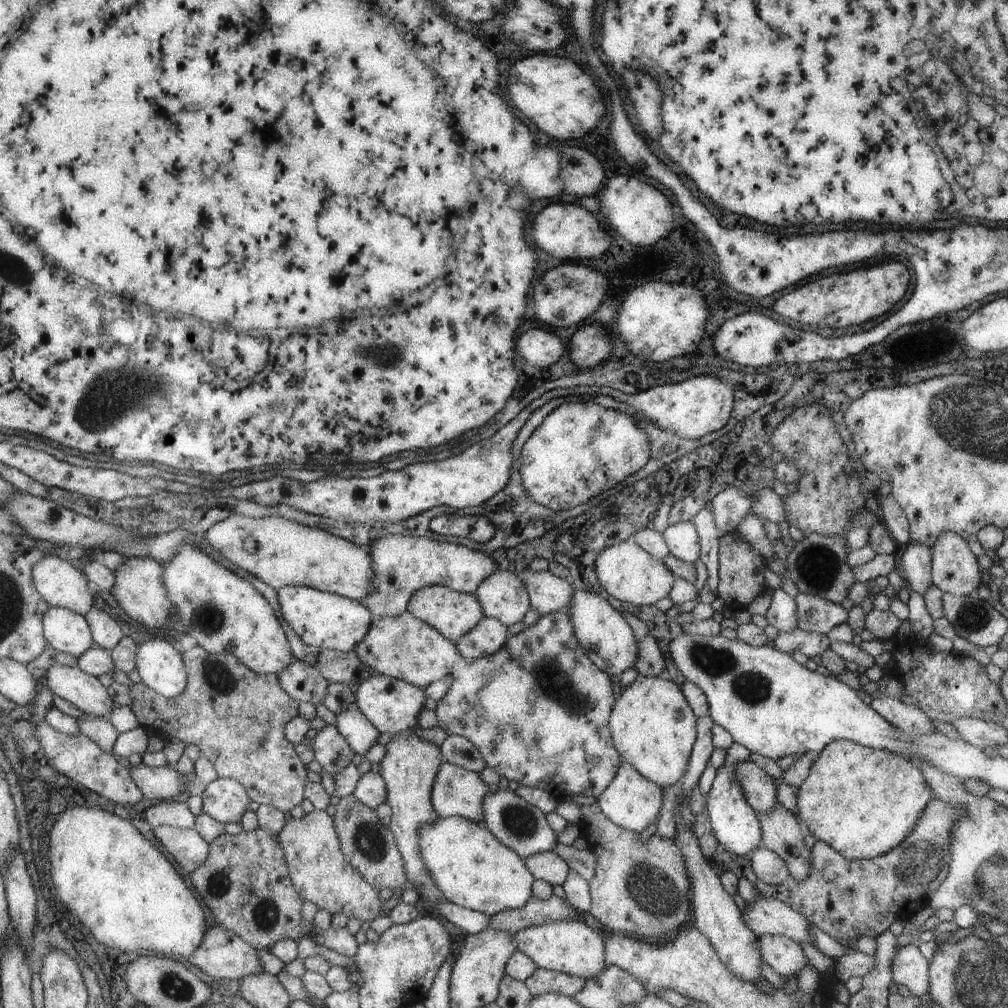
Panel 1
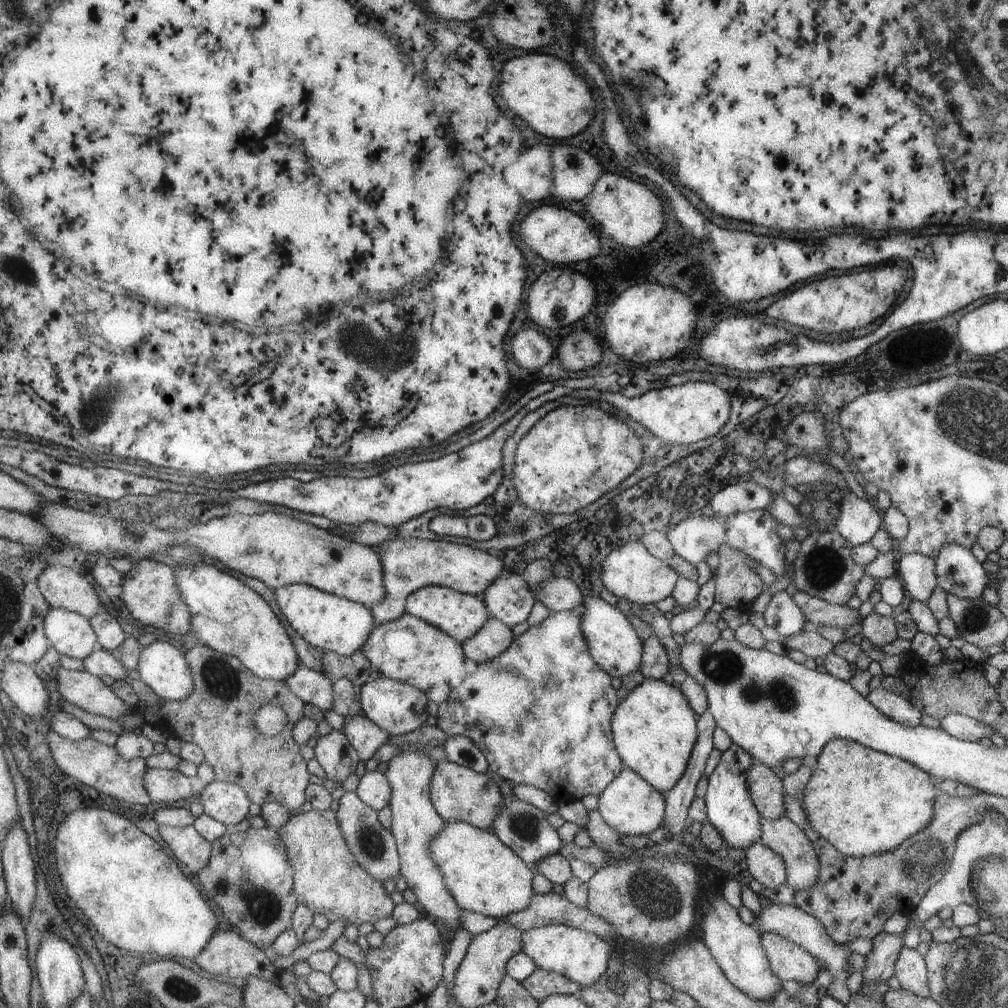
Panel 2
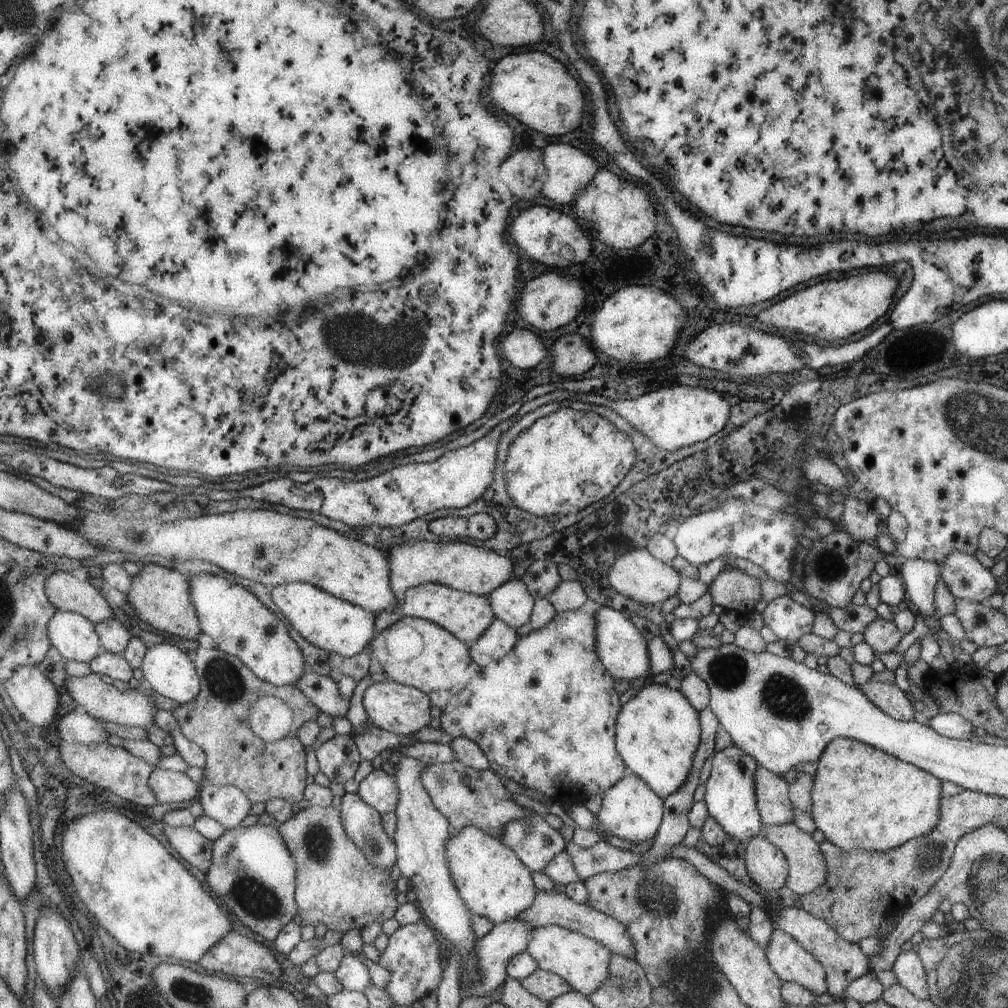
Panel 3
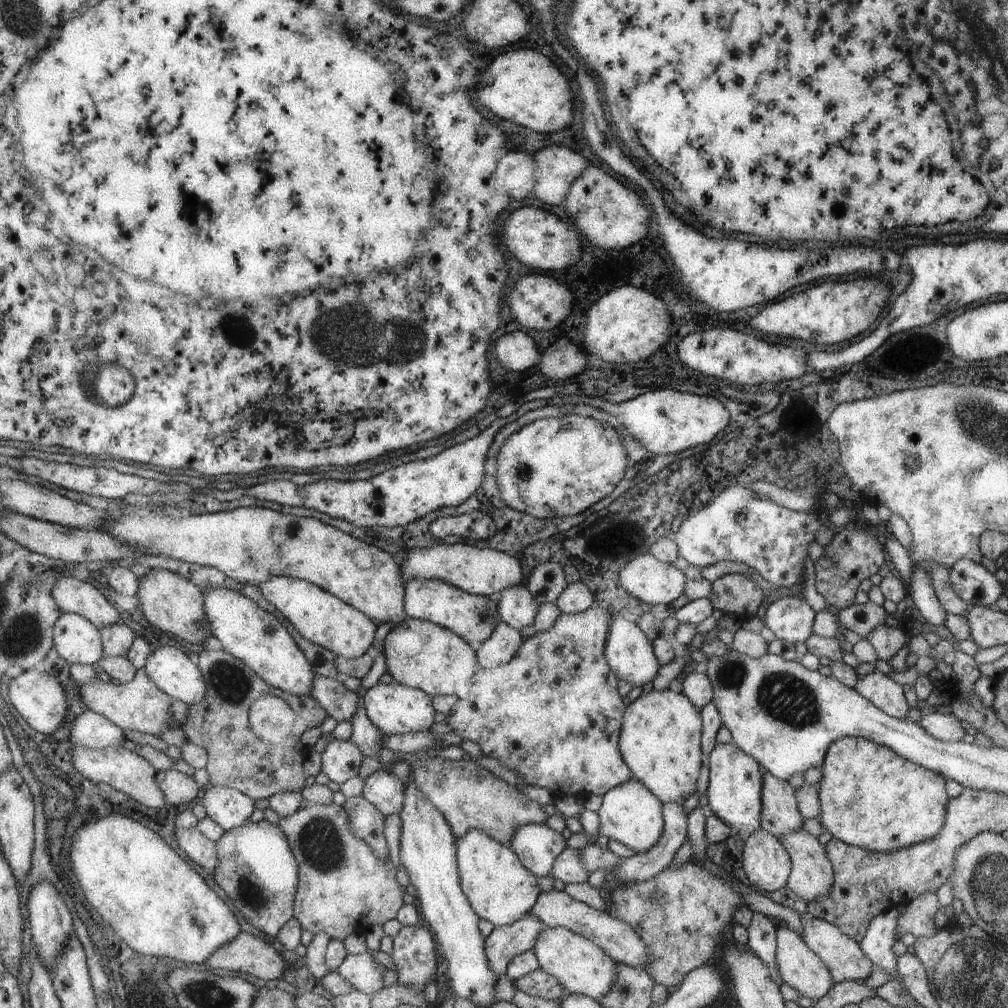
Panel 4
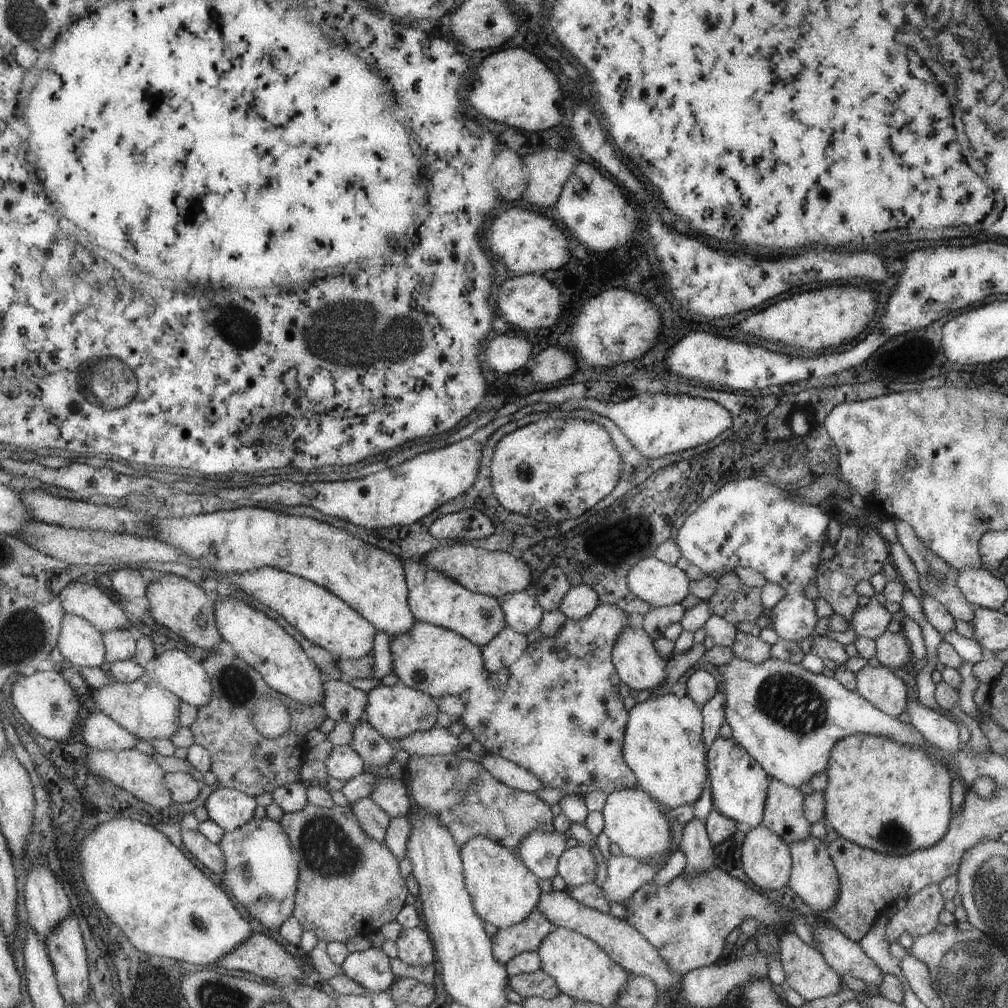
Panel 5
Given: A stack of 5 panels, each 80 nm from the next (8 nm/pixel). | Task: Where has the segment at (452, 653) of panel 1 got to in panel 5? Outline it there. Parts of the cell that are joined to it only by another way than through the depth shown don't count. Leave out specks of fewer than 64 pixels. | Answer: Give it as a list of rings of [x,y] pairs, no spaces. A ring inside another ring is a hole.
[[[415,621],[410,631],[390,638],[389,650],[392,660],[392,673],[397,676],[398,682],[409,688],[424,692],[433,698],[445,695],[459,696],[462,704],[463,696],[467,696],[467,692],[473,692],[473,709],[475,709],[475,704],[477,704],[475,688],[483,686],[483,676],[489,675],[483,668],[480,648],[476,647],[475,644],[471,644],[467,639],[446,628],[423,621]]]

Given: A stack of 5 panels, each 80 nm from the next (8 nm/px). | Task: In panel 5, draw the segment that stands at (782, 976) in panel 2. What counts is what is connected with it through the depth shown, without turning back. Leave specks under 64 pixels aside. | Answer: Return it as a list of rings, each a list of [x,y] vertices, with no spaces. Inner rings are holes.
[[[794,932],[778,936],[779,960],[784,972],[785,985],[801,995],[805,1001],[835,994],[840,987],[840,976],[825,962],[821,953],[805,944]]]

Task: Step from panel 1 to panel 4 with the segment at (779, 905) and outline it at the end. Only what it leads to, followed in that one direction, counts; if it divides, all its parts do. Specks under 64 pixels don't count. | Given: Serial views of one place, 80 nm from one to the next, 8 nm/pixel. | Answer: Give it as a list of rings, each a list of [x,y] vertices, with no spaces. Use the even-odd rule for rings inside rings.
[[[807,914],[801,915],[801,925],[798,935],[805,946],[811,952],[814,952],[827,967],[834,984],[847,980],[864,979],[869,976],[874,964],[863,954],[858,942],[842,935],[836,926],[829,924],[826,920],[811,917]]]

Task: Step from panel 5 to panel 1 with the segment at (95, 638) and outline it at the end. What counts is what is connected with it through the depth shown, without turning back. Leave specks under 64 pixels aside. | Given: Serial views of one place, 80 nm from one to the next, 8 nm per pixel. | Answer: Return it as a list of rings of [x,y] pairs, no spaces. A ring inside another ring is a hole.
[[[51,607],[43,615],[43,628],[46,639],[57,653],[66,652],[77,658],[93,645],[85,616],[71,609]]]

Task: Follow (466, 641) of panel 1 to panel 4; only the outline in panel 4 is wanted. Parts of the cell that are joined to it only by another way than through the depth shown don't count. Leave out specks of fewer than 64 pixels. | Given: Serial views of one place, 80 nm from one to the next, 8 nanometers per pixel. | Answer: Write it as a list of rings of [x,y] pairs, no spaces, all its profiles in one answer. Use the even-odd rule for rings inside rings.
[[[500,620],[491,634],[474,648],[479,666],[493,668],[506,663],[518,651],[521,641],[519,631]]]

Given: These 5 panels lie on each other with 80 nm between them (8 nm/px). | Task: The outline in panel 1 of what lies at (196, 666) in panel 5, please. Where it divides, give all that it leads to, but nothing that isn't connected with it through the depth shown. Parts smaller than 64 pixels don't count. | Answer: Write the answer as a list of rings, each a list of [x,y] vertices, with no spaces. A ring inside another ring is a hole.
[[[151,638],[137,647],[135,668],[140,681],[161,696],[177,696],[186,683],[182,656],[169,642]]]

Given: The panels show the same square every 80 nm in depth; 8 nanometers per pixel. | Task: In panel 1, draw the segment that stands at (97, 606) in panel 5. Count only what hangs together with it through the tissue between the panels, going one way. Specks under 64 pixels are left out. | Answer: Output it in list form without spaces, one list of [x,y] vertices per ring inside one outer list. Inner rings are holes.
[[[43,555],[33,566],[33,581],[43,600],[52,607],[61,606],[84,615],[93,606],[84,574],[58,556]]]

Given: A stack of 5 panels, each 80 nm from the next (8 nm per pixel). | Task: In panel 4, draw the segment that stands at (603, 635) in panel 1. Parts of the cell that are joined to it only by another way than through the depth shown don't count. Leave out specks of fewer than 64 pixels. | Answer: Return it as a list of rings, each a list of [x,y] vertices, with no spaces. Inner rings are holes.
[[[610,612],[610,623],[604,642],[603,656],[606,658],[612,673],[619,680],[629,682],[635,692],[640,690],[646,682],[651,682],[660,667],[653,654],[650,640],[634,622],[623,619],[620,613]]]

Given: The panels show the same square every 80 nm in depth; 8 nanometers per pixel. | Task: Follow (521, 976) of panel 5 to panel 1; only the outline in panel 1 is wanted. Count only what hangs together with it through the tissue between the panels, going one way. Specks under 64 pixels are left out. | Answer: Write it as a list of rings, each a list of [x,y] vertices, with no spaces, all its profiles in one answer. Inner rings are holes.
[[[536,967],[523,982],[533,997],[541,993],[555,993],[569,998],[583,988],[586,980],[583,977]]]

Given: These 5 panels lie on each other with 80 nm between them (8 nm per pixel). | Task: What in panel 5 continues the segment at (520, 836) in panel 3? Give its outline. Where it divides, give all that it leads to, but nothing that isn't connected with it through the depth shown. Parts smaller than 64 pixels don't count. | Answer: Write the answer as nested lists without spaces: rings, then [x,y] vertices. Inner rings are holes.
[[[558,830],[529,831],[521,837],[515,852],[538,879],[551,880],[556,875],[559,856],[566,849],[566,840]]]

